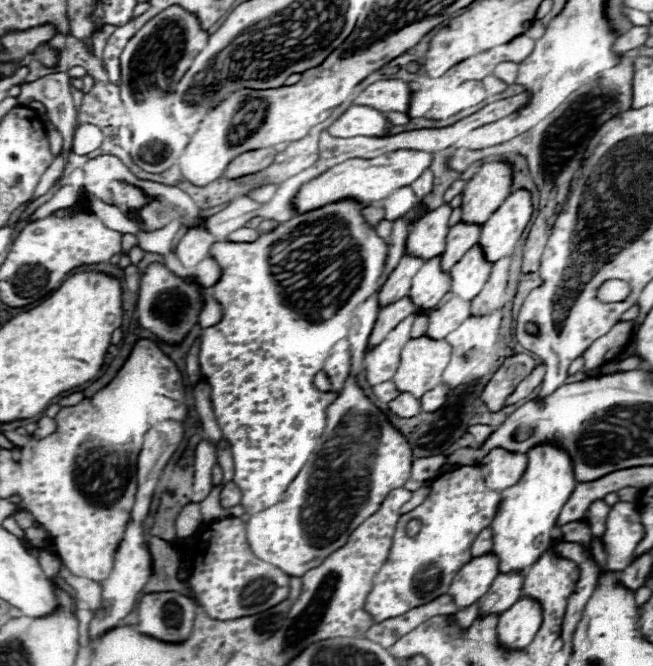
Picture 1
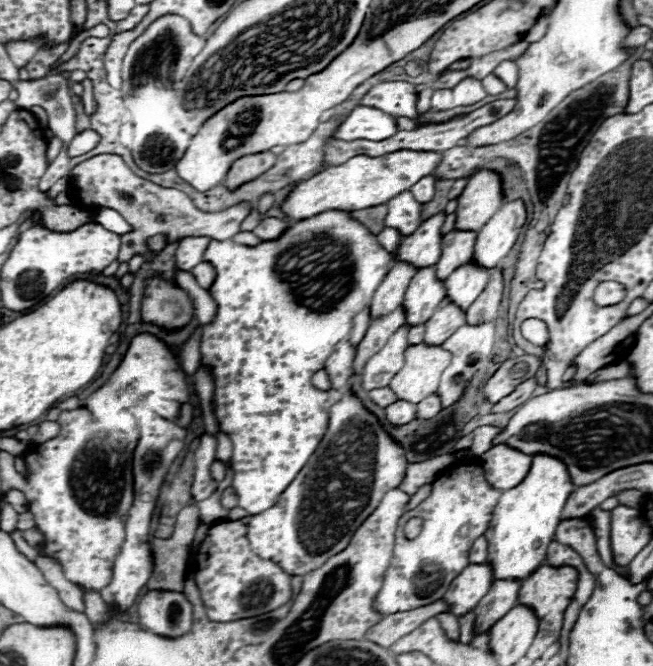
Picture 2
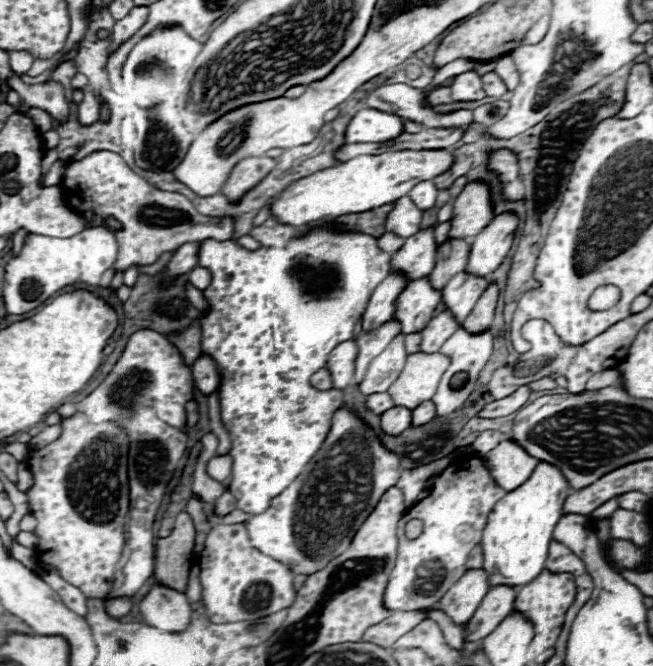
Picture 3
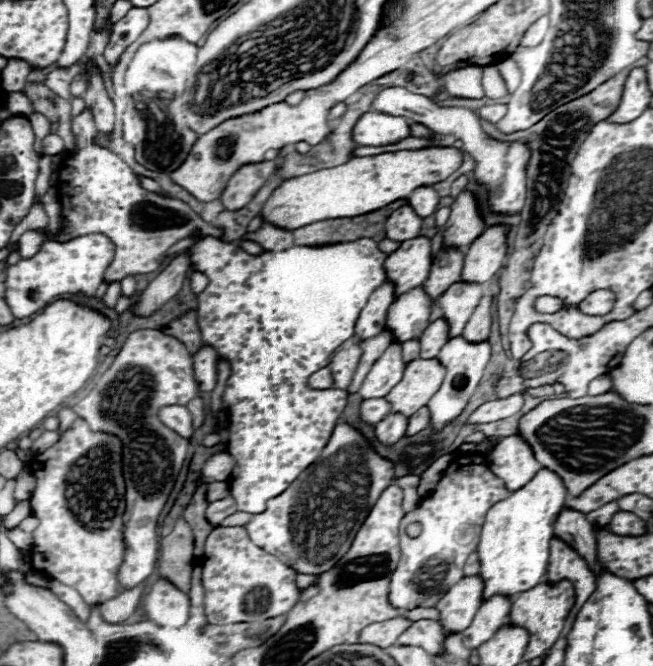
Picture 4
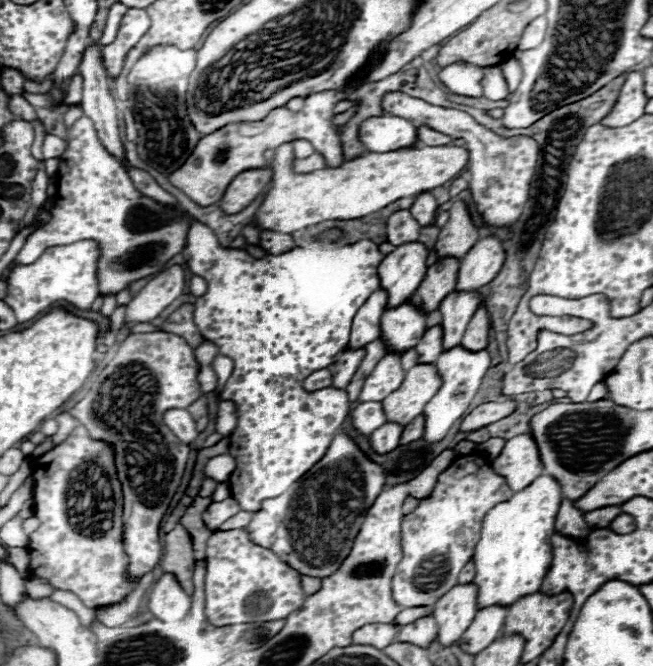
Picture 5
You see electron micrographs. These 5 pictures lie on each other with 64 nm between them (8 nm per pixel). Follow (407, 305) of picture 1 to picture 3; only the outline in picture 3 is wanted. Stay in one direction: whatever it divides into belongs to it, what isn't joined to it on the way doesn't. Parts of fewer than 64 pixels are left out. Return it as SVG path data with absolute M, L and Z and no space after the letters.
M396 320L386 322L374 332L362 332L354 342L358 346L358 358L356 358L356 372L352 378L352 384L358 386L368 370L368 364L392 342L392 338L400 332L400 324Z

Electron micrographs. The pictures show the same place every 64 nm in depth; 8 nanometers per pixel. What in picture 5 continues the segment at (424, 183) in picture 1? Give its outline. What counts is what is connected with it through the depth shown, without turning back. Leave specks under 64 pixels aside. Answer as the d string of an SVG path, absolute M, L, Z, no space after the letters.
M426 192L426 194L420 194L412 208L410 208L410 214L414 216L414 220L420 224L420 226L428 226L434 222L436 218L436 210L438 210L438 204L432 196L432 192Z

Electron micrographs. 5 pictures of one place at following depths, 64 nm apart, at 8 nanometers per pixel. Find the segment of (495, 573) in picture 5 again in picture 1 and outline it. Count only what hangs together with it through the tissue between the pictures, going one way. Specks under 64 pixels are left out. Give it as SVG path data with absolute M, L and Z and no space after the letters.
M544 444L530 448L526 456L528 466L522 476L522 482L502 492L502 500L490 524L490 528L494 530L494 554L498 556L500 574L520 572L538 562L538 558L542 556L542 552L548 550L554 538L556 520L562 506L576 488L570 456L562 448Z

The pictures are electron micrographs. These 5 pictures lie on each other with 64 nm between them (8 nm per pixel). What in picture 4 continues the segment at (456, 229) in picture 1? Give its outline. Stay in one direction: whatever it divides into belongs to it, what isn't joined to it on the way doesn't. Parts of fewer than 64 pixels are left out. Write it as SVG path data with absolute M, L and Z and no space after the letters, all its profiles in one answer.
M440 250L434 258L430 274L424 282L424 290L430 300L438 300L440 294L450 288L450 284L460 280L460 272L464 266L464 250Z

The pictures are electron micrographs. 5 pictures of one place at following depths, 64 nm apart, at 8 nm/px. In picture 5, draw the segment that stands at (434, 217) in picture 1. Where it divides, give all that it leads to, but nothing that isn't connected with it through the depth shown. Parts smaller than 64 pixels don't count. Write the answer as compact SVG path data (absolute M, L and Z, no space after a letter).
M412 242L398 246L382 260L382 266L378 266L378 276L382 278L380 288L388 294L386 310L402 306L402 302L406 302L420 286L426 274L426 256L428 250L424 244Z

